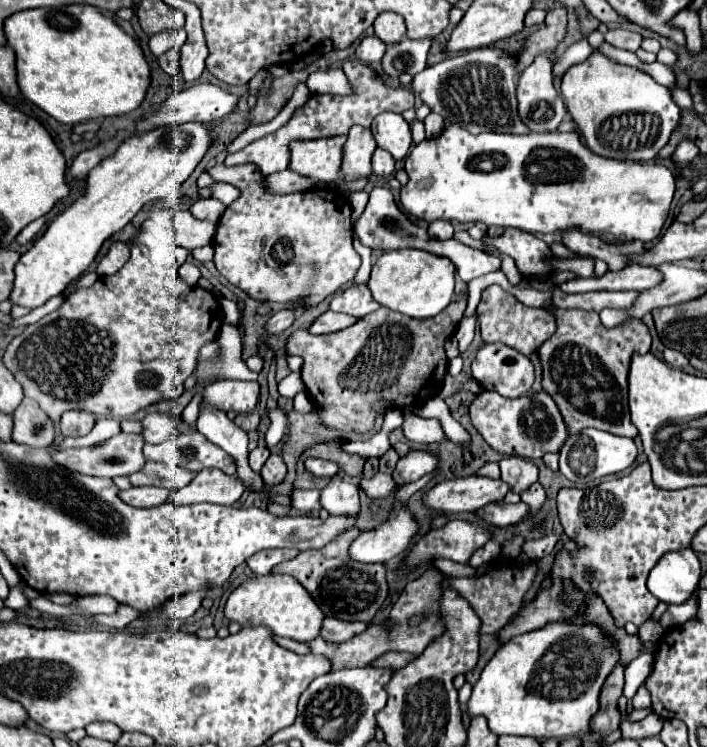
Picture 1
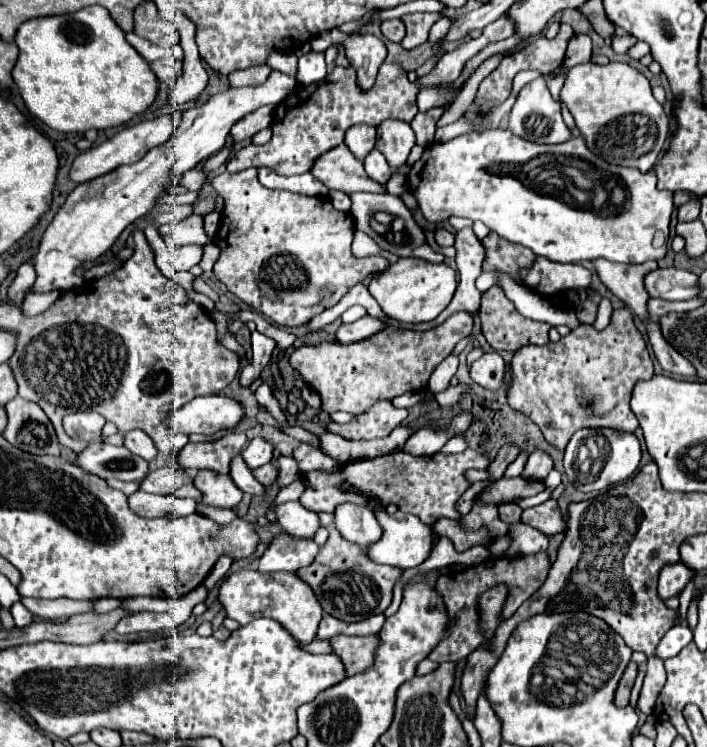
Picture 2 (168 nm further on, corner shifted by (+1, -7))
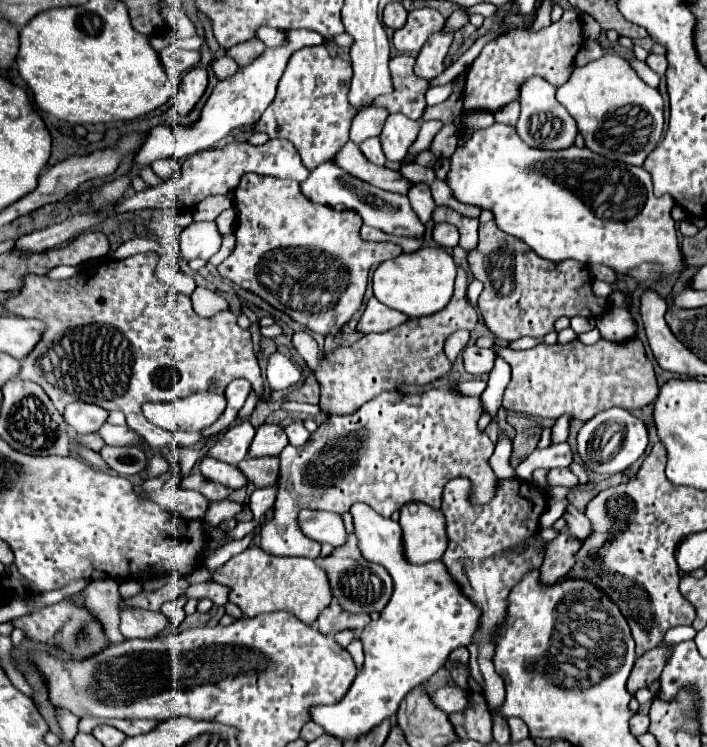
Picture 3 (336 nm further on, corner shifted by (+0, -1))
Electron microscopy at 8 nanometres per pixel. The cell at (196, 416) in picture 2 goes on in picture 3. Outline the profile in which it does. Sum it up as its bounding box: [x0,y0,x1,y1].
[143,392,225,432]

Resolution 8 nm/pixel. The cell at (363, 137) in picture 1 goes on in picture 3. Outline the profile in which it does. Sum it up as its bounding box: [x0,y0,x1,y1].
[351,106,389,144]

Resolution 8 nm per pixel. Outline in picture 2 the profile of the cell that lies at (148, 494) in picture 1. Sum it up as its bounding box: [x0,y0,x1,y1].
[128,490,196,518]

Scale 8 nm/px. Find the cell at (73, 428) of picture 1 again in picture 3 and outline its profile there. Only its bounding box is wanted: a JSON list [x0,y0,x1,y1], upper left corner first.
[63,402,107,434]

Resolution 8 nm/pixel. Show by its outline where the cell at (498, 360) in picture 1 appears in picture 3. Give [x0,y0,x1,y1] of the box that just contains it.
[463,346,495,376]

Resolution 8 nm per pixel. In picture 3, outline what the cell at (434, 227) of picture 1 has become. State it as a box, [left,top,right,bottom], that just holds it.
[433,222,459,248]

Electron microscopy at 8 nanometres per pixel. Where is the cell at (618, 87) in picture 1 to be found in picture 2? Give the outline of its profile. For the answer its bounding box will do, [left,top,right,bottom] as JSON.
[560,62,668,172]

